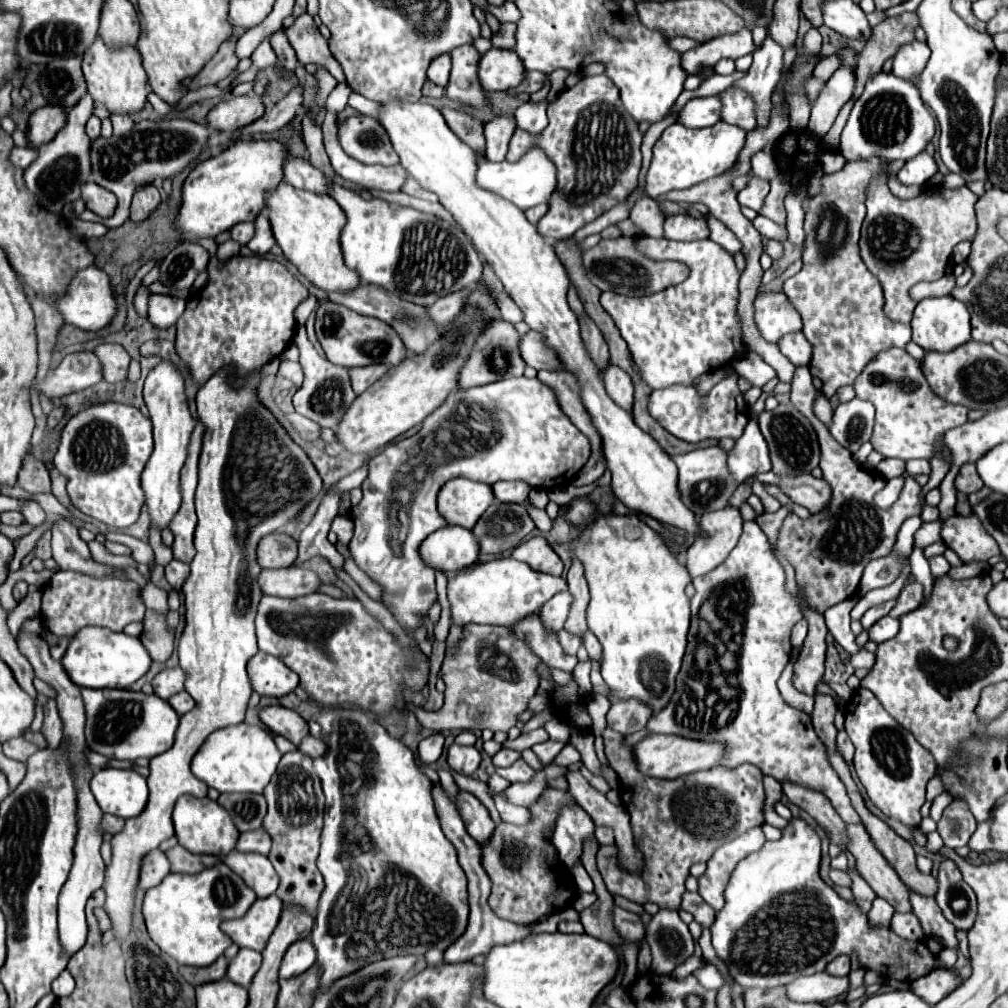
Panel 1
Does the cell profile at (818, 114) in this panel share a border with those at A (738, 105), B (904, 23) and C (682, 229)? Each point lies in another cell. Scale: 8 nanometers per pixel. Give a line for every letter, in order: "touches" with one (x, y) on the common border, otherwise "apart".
A: apart
B: touches (855, 80)
C: apart

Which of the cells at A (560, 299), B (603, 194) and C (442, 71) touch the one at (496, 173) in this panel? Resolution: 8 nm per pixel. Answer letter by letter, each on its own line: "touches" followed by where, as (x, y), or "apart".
A: touches (495, 192)
B: touches (548, 158)
C: apart

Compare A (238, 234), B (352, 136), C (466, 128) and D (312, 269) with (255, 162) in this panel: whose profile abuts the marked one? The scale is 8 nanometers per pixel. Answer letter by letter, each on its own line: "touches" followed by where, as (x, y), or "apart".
A: touches (240, 222)
B: apart
C: apart
D: touches (270, 192)

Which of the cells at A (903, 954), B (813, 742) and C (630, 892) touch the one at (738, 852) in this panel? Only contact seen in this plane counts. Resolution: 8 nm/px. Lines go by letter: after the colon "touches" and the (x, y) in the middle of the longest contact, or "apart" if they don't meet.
A: touches (732, 872)
B: apart
C: touches (732, 839)

